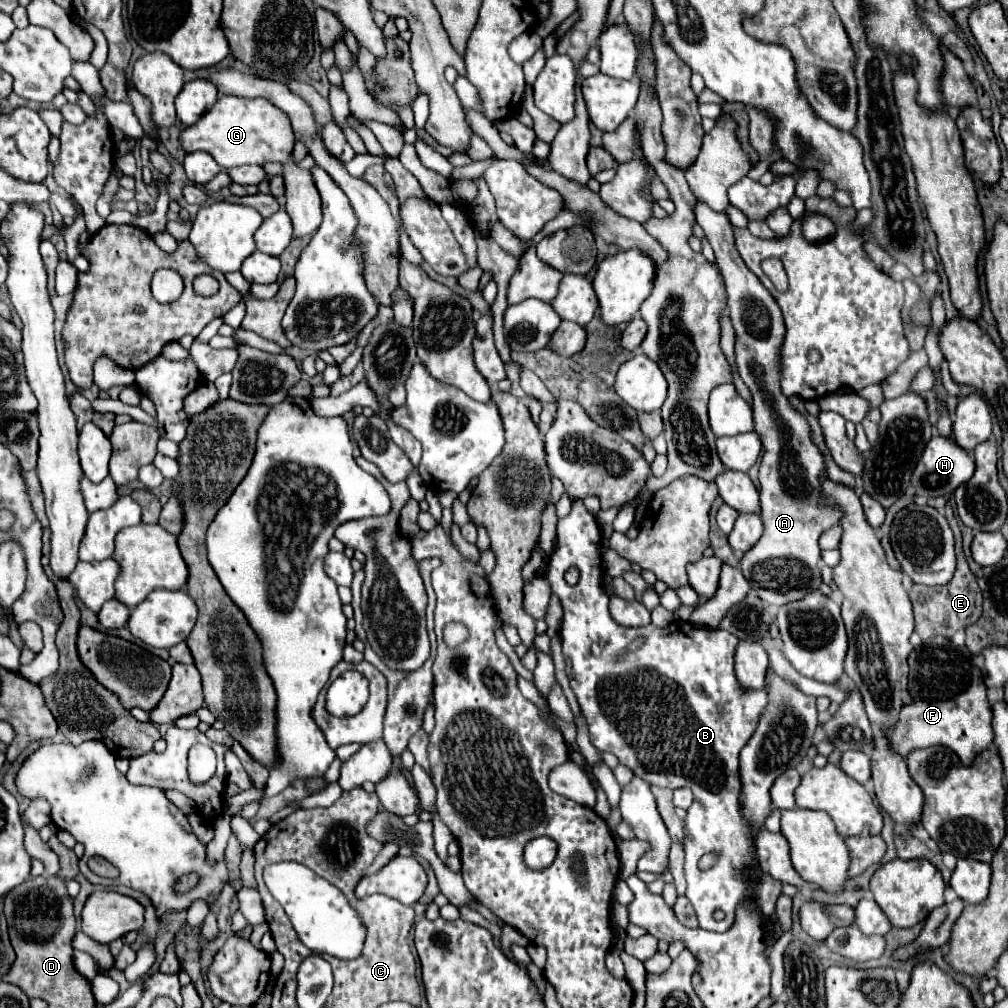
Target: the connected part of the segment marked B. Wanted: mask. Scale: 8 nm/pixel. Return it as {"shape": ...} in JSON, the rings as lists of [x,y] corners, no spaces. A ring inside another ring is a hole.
{"shape":[[[574,500],[570,514],[558,520],[558,546],[550,552],[548,568],[544,570],[544,578],[548,580],[552,594],[560,598],[560,604],[564,608],[564,618],[560,624],[562,654],[570,658],[572,690],[578,698],[578,704],[582,704],[582,714],[590,728],[590,742],[598,748],[598,752],[612,752],[620,760],[620,764],[628,766],[634,772],[634,776],[644,778],[652,786],[688,786],[694,792],[694,804],[690,806],[690,812],[686,816],[686,826],[692,840],[684,842],[684,870],[688,880],[686,896],[696,910],[700,928],[712,932],[728,930],[734,922],[736,904],[744,898],[744,894],[752,894],[758,902],[760,912],[766,914],[766,918],[772,918],[774,938],[778,938],[780,926],[774,916],[774,904],[780,896],[782,884],[760,872],[760,884],[754,890],[748,890],[742,870],[748,864],[756,864],[756,860],[750,840],[750,826],[742,820],[738,810],[738,754],[752,736],[752,730],[756,730],[760,710],[766,706],[766,690],[762,688],[748,692],[738,688],[738,680],[734,676],[734,652],[738,648],[738,638],[724,630],[700,630],[690,622],[672,622],[666,628],[656,628],[652,624],[640,628],[624,628],[616,624],[608,612],[600,540],[602,534],[596,518],[586,510],[582,500]],[[568,568],[578,568],[578,586],[566,584],[564,572]],[[636,636],[644,636],[646,642],[640,650],[628,652],[628,644]],[[708,852],[718,856],[716,864],[710,870],[698,870],[698,860]],[[714,910],[722,910],[726,914],[724,920],[714,920]]]}

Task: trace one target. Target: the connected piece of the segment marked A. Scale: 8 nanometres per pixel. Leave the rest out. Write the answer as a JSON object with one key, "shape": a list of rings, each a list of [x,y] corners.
{"shape":[[[704,202],[696,204],[696,222],[702,226],[714,256],[716,256],[716,264],[724,276],[724,284],[726,284],[726,292],[728,292],[728,316],[730,322],[736,330],[736,368],[740,378],[744,380],[744,384],[750,388],[754,404],[754,432],[760,436],[762,446],[764,446],[764,456],[762,456],[762,464],[760,464],[760,504],[762,504],[762,524],[764,524],[764,534],[762,538],[756,542],[756,546],[752,546],[752,550],[748,550],[740,562],[742,574],[744,578],[750,582],[750,586],[756,590],[756,594],[760,598],[764,598],[764,602],[772,604],[772,606],[784,606],[788,602],[800,600],[806,594],[814,592],[822,578],[820,578],[820,570],[818,570],[818,562],[820,562],[820,546],[818,546],[818,538],[832,526],[840,524],[844,510],[834,502],[834,498],[826,498],[824,490],[822,490],[822,478],[828,478],[828,470],[826,470],[826,458],[824,452],[814,444],[812,440],[812,428],[806,420],[804,414],[800,414],[788,400],[788,396],[782,394],[780,388],[780,352],[782,352],[782,344],[784,344],[784,334],[786,334],[786,326],[782,320],[782,312],[780,306],[776,304],[776,300],[772,298],[772,294],[762,286],[762,282],[756,278],[756,274],[752,274],[746,266],[744,260],[740,258],[736,246],[734,246],[734,238],[732,238],[732,224],[728,220],[728,216],[724,212],[716,212],[710,206],[704,206]]]}

